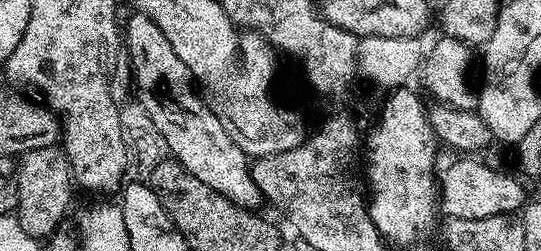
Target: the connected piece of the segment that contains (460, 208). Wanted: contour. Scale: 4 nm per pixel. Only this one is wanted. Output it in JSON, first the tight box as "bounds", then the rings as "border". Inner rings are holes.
{"bounds":[438,156,525,220],"border":[[[460,156],[457,162],[452,162],[448,167],[441,169],[438,174],[438,206],[441,211],[448,213],[449,219],[482,220],[486,216],[499,214],[515,215],[525,205],[524,186],[512,174],[503,174],[484,162],[479,162],[476,156]]]}

